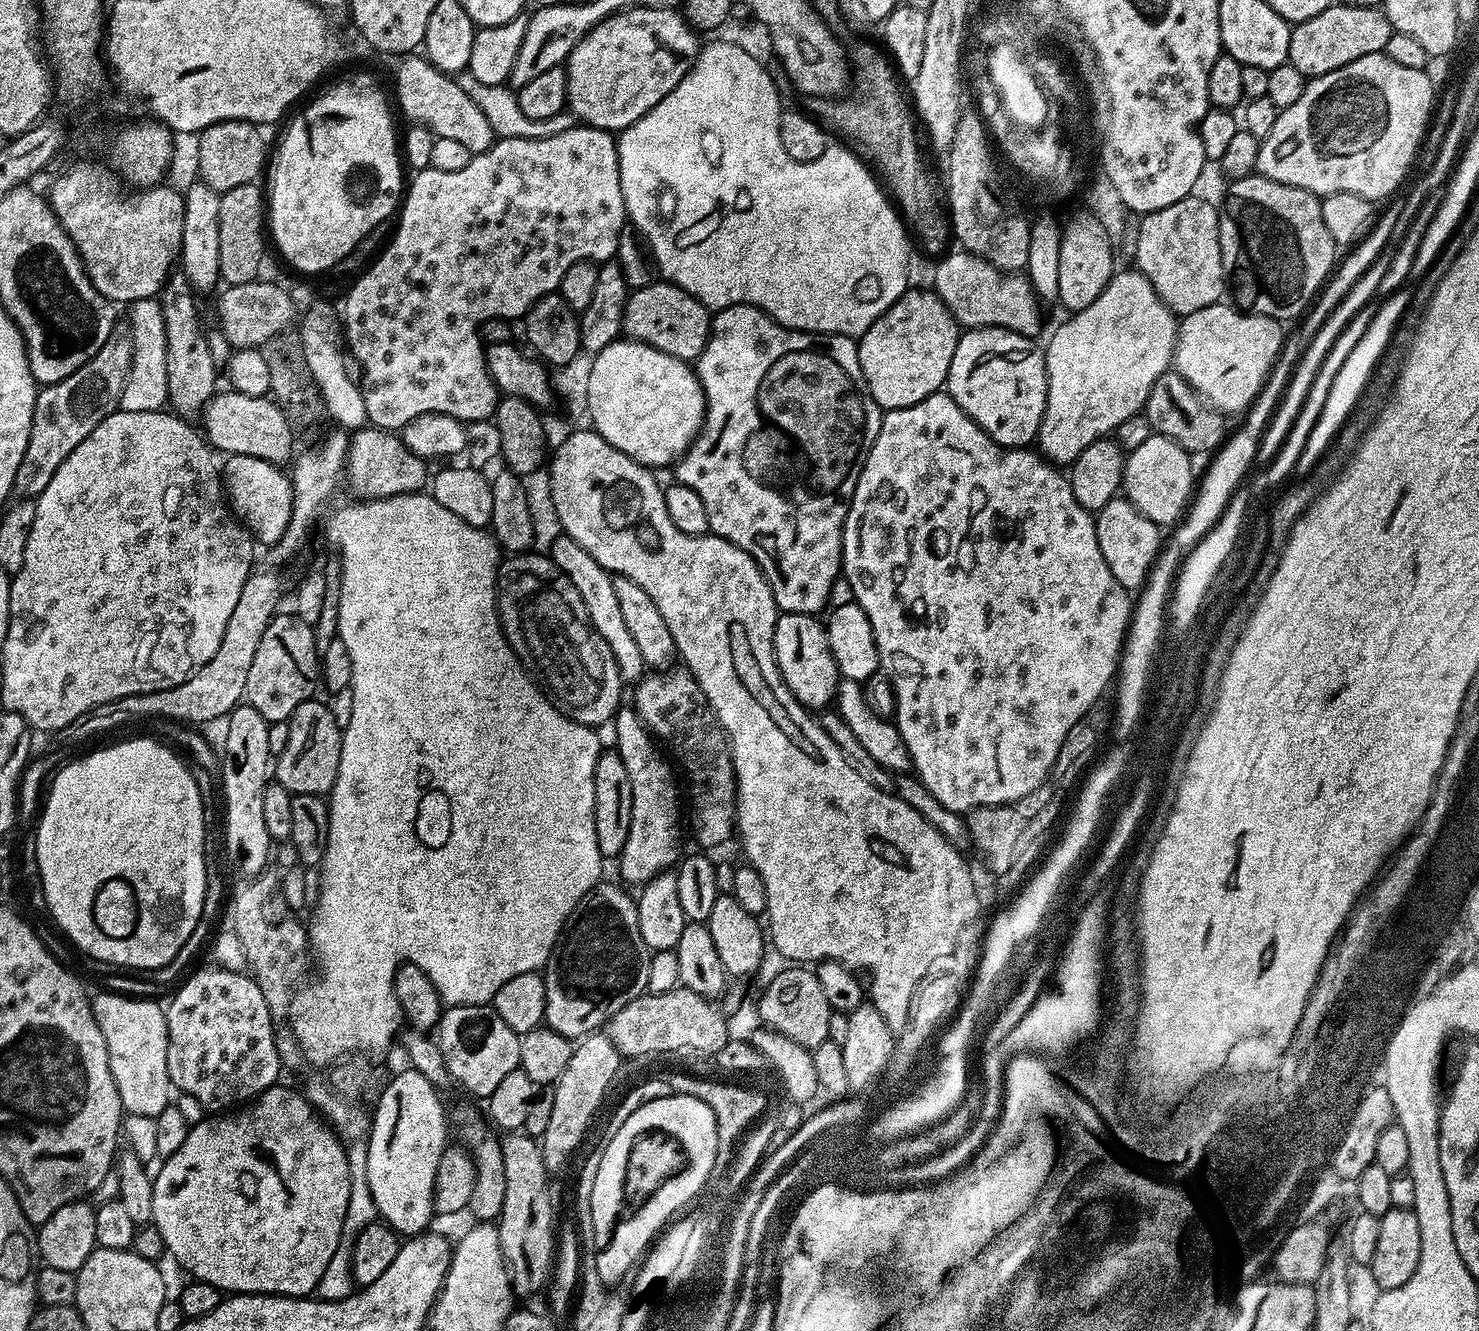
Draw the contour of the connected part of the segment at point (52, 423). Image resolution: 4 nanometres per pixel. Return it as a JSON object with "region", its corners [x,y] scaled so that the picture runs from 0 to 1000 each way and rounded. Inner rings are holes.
{"region":[[[80,242],[76,246],[72,257],[50,281],[42,284],[42,287],[29,289],[25,294],[23,302],[23,314],[20,317],[20,332],[18,332],[18,341],[12,349],[12,356],[9,356],[9,370],[14,374],[24,374],[31,368],[37,353],[45,347],[47,338],[66,320],[76,310],[81,306],[83,291],[88,281],[89,270],[89,255],[87,244]]]}

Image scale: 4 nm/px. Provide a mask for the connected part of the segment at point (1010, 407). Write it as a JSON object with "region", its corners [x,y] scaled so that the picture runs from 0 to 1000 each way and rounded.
{"region":[[[659,246],[652,249],[650,252],[648,260],[645,263],[645,272],[642,272],[642,278],[641,279],[641,288],[640,294],[644,301],[652,310],[658,317],[659,317],[663,323],[665,324],[672,332],[675,332],[678,337],[692,337],[697,334],[703,327],[703,318],[705,317],[705,311],[706,310],[706,303],[707,302],[707,296],[709,295],[709,284],[706,281],[706,264],[700,262],[701,256],[697,252],[692,252],[688,249],[684,249],[682,246]]]}

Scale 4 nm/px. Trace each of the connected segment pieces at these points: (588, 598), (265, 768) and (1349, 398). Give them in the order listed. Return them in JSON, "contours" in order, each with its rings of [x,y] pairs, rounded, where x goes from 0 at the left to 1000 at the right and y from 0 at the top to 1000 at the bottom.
{"contours":[[[[381,401],[377,403],[377,406],[373,409],[372,420],[378,425],[380,431],[383,431],[383,434],[385,434],[388,443],[391,443],[391,446],[394,448],[399,467],[403,471],[403,475],[407,476],[407,479],[410,479],[412,485],[420,512],[432,512],[433,509],[436,507],[437,500],[428,477],[423,470],[423,465],[421,464],[420,456],[418,455],[417,447],[415,446],[414,433],[406,424],[402,422],[402,419],[399,419],[399,416],[396,416],[396,413],[394,413],[394,410],[388,407],[388,404]]],[[[163,527],[154,536],[153,539],[153,545],[154,544],[154,548],[151,550],[151,566],[150,563],[150,577],[151,574],[151,634],[154,636],[154,643],[166,655],[166,659],[170,660],[174,657],[176,654],[181,649],[181,636],[185,634],[185,630],[180,624],[180,617],[178,614],[178,609],[177,609],[177,600],[178,599],[178,594],[180,591],[183,588],[183,575],[185,573],[185,569],[182,560],[182,545],[183,542],[180,539],[177,539],[177,536],[174,536],[174,533],[172,533],[172,530],[169,530],[167,527]]],[[[945,218],[940,222],[938,222],[932,228],[932,231],[930,237],[929,237],[927,243],[926,243],[922,252],[917,258],[917,261],[913,264],[910,271],[906,278],[905,278],[895,305],[892,311],[888,323],[886,323],[881,340],[878,343],[876,349],[876,353],[878,355],[881,355],[882,358],[886,357],[888,352],[890,350],[892,345],[894,344],[895,341],[901,334],[901,331],[905,325],[907,321],[908,321],[911,316],[911,313],[916,307],[918,301],[921,298],[921,295],[926,284],[928,278],[935,267],[945,245],[947,239],[949,237],[951,230],[952,225],[948,218]]]]}

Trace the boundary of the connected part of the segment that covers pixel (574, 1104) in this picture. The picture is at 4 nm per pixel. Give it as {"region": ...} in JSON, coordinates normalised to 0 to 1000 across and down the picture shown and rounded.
{"region":[[[398,777],[387,787],[385,798],[383,798],[383,804],[380,804],[375,815],[372,846],[369,846],[369,852],[366,855],[368,875],[371,879],[380,877],[383,873],[384,868],[391,861],[400,838],[405,834],[406,829],[419,802],[419,799],[419,790],[410,777]]]}

